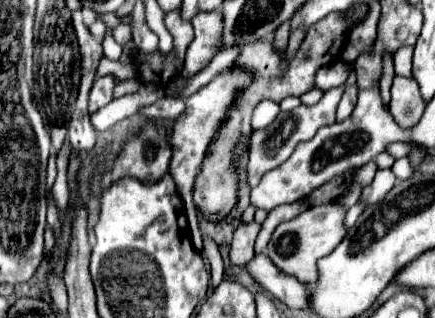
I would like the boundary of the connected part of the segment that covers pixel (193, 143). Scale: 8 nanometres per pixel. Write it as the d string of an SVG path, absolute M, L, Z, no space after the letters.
M233 68L233 70L221 72L207 86L203 86L201 90L197 90L195 94L191 94L185 100L185 112L181 116L177 116L175 124L173 124L173 132L171 132L173 156L171 156L171 164L169 164L169 174L173 176L173 180L177 184L177 190L179 190L179 196L185 202L185 212L191 240L197 251L203 249L203 240L195 204L193 198L191 198L193 182L195 182L195 176L197 176L199 166L203 162L203 156L205 156L205 152L207 152L207 148L211 144L211 138L217 132L217 124L221 124L221 120L225 120L225 112L227 112L229 104L233 102L233 96L239 92L239 88L245 88L245 84L249 84L249 80L251 80L251 72L247 72L243 68Z

